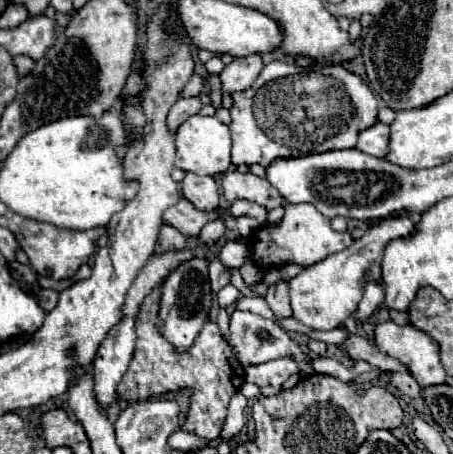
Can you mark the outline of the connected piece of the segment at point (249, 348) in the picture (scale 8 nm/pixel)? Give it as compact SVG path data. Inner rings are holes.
M236 309L230 315L230 339L238 361L244 367L260 365L288 353L302 353L302 349L288 337L276 321L264 319L250 311Z

